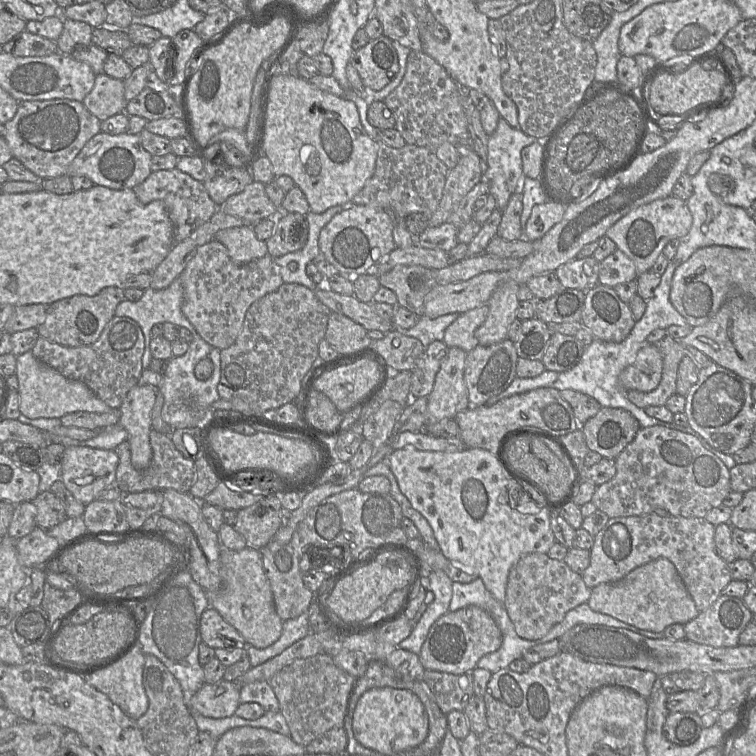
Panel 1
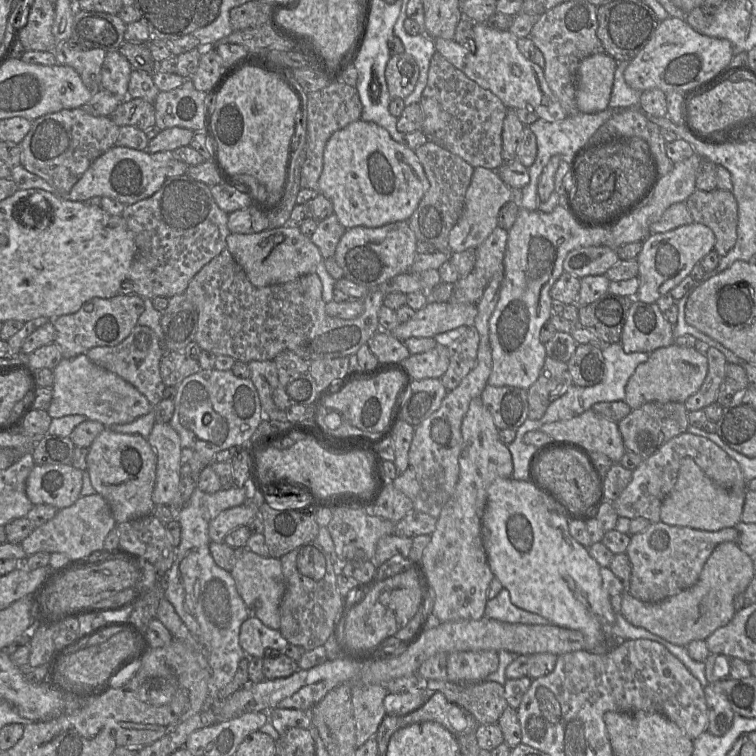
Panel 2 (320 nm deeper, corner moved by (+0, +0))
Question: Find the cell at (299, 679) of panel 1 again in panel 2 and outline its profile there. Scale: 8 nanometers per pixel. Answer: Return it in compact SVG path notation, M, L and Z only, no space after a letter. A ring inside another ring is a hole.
M383 685L351 686L351 700L356 729L357 748L370 738L375 737L377 730L386 716L384 698L389 693Z

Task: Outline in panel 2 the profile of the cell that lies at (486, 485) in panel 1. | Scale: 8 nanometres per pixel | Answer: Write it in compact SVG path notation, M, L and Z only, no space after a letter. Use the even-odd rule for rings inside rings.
M499 478L488 488L481 532L489 567L503 588L508 590L515 606L546 618L552 625L580 631L586 641L584 651L605 654L616 645L617 639L610 636L616 614L611 605L611 596L603 587L601 567L589 555L587 548L571 536L567 507L527 481Z

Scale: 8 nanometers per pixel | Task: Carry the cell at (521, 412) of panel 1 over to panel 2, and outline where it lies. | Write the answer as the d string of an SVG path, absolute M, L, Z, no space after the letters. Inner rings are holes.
M592 409L567 420L550 422L539 429L559 442L579 444L619 463L626 453L618 425Z

